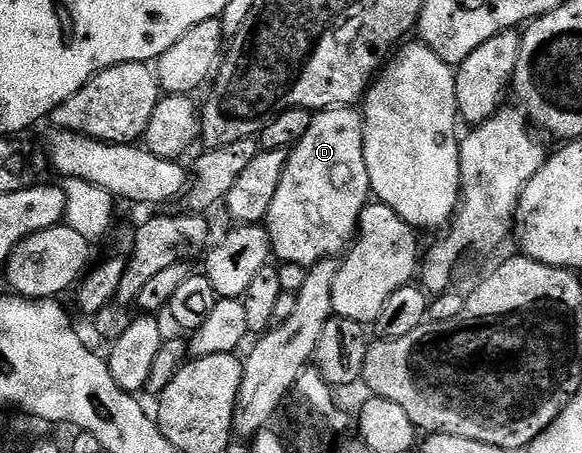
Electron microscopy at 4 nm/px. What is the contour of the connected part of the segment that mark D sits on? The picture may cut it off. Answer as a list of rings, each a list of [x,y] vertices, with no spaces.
[[[331,107],[329,111],[317,112],[311,118],[304,137],[300,137],[287,156],[276,197],[272,197],[272,209],[264,220],[264,226],[270,232],[273,258],[309,269],[313,263],[337,256],[337,251],[341,252],[355,238],[362,210],[371,199],[368,165],[364,161],[361,110],[354,107]]]

